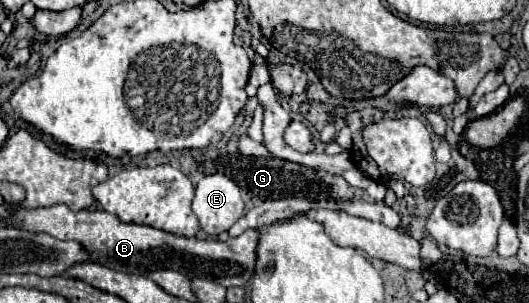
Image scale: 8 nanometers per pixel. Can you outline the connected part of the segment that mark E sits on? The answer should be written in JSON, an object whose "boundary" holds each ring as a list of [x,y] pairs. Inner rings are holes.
{"boundary":[[[206,175],[196,185],[192,209],[208,235],[228,231],[244,215],[240,187],[226,175]]]}

